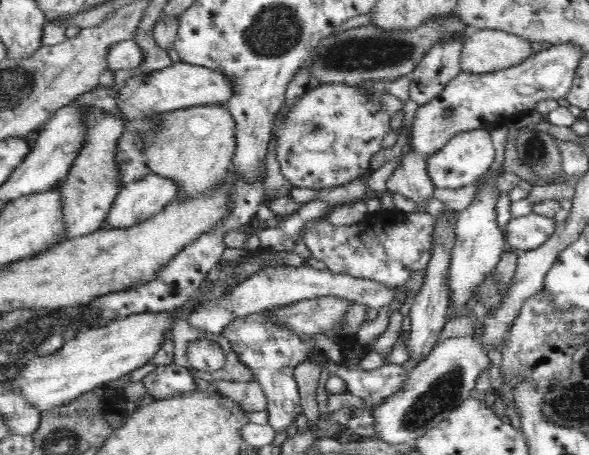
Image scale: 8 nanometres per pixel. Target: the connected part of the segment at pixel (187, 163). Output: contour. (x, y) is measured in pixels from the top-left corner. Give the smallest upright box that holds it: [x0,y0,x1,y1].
[145,106,237,200]

